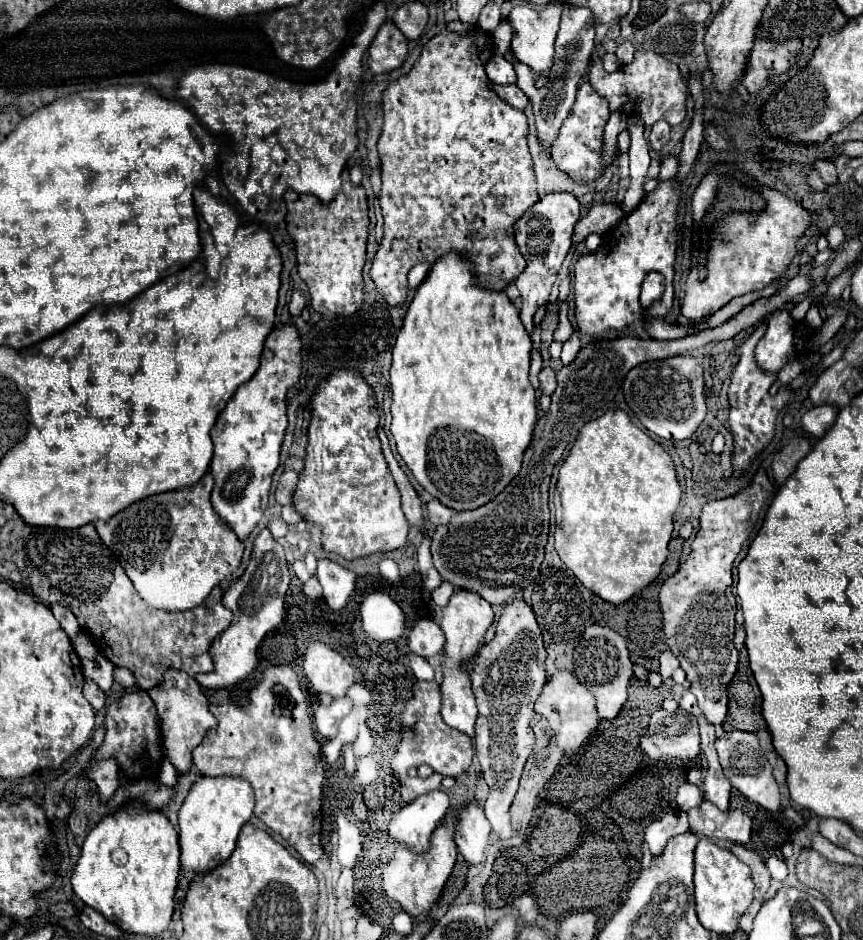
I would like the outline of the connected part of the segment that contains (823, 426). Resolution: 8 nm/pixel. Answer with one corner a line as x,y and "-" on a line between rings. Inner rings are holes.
830,404
812,408
810,412
806,412
802,416
802,430
806,430
812,440
822,438
822,434
826,434
826,430
834,424
838,410
840,410
840,406
830,406

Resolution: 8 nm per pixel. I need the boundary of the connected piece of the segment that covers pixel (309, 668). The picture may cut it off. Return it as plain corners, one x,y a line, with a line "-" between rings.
312,642
304,652
304,674
314,692
326,692
334,698
344,696
354,684
354,668
332,648

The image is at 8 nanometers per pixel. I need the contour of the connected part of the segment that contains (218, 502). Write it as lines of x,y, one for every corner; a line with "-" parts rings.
286,320
268,334
258,372
254,374
254,378
250,378
250,382
238,386
238,390
234,392
234,396
230,398
230,402
226,404
224,412
218,416
212,428
212,506
240,540
244,540
260,522
264,508
268,504
272,474
280,464
280,446
284,442
284,434
288,428
286,394
292,386
298,384
300,374
300,334
292,320

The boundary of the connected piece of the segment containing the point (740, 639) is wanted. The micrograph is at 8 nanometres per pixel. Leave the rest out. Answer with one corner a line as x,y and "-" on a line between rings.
736,626
736,638
734,644
740,652
738,656
738,670
728,686
728,716
722,724
726,732
730,730
748,730
756,732
760,728
766,728
764,718
760,714
762,696
758,690
758,684
752,676
752,670
748,666
748,652
744,646
744,626

